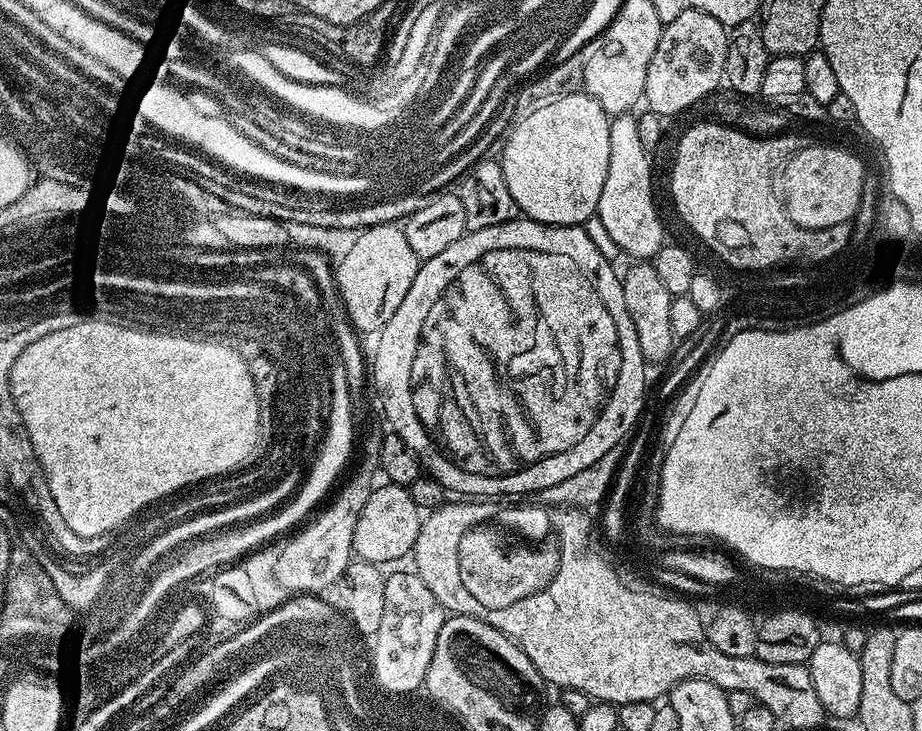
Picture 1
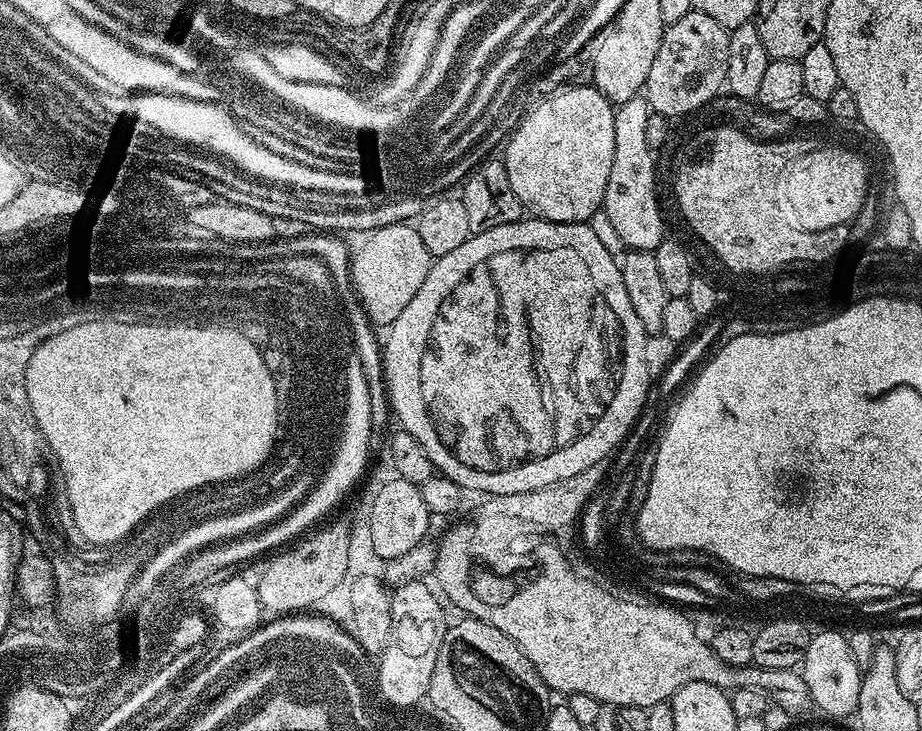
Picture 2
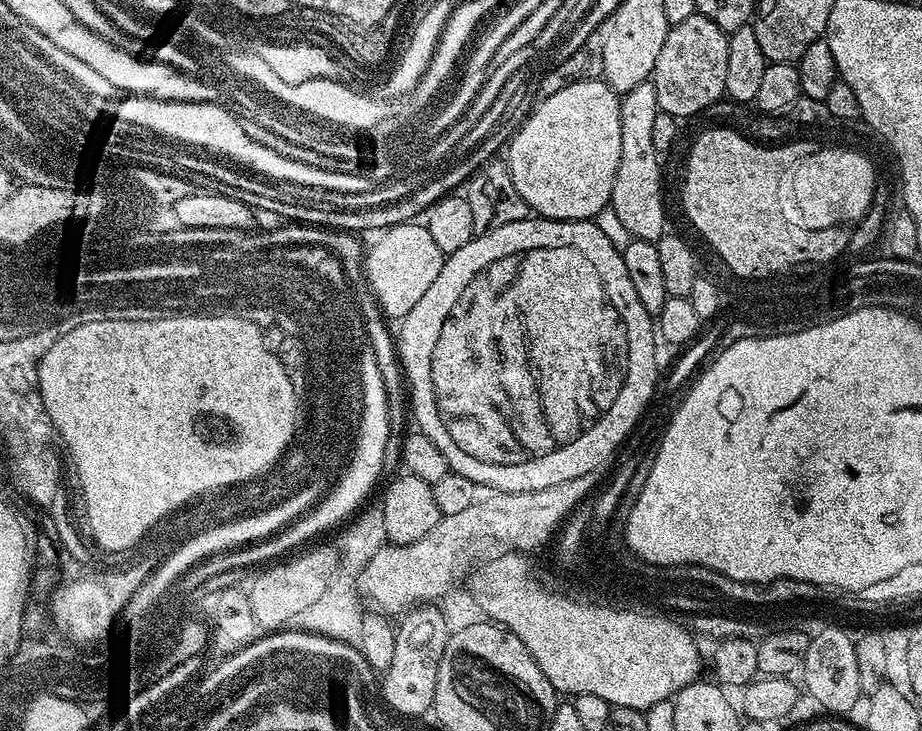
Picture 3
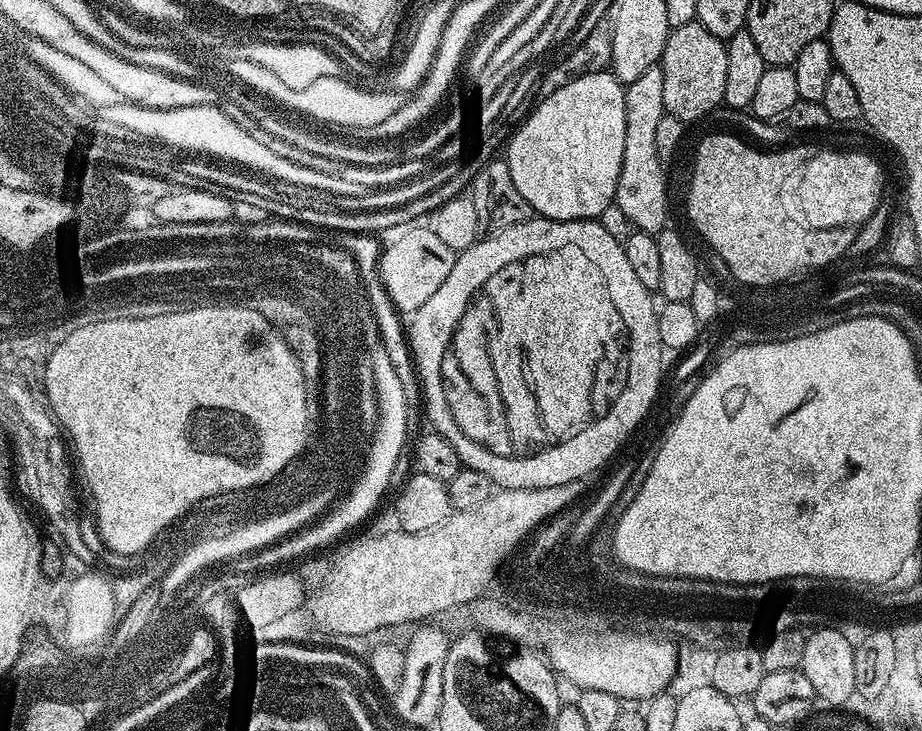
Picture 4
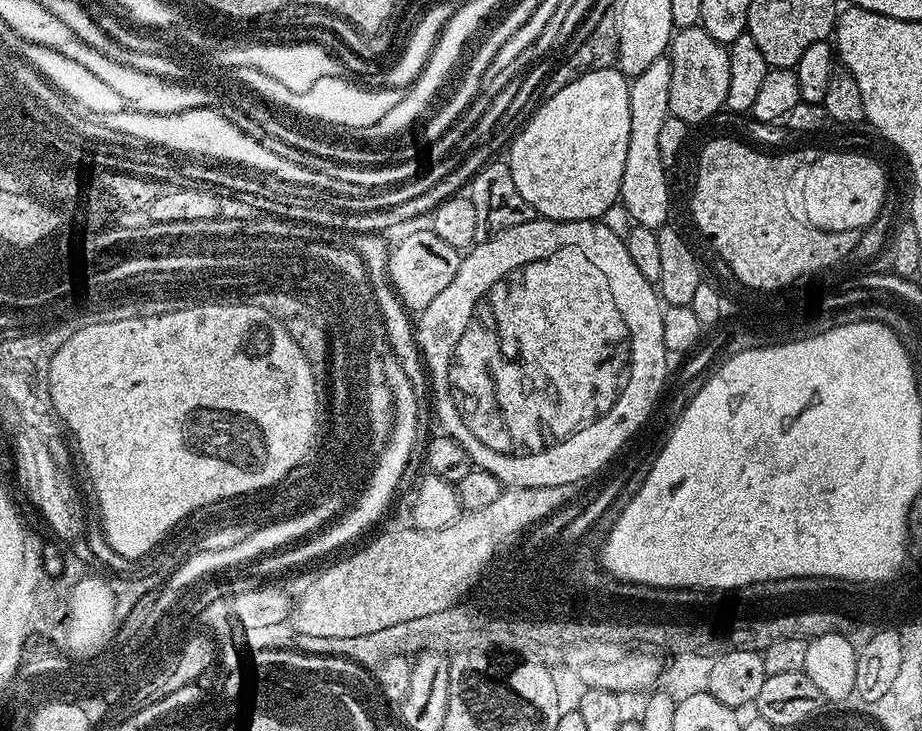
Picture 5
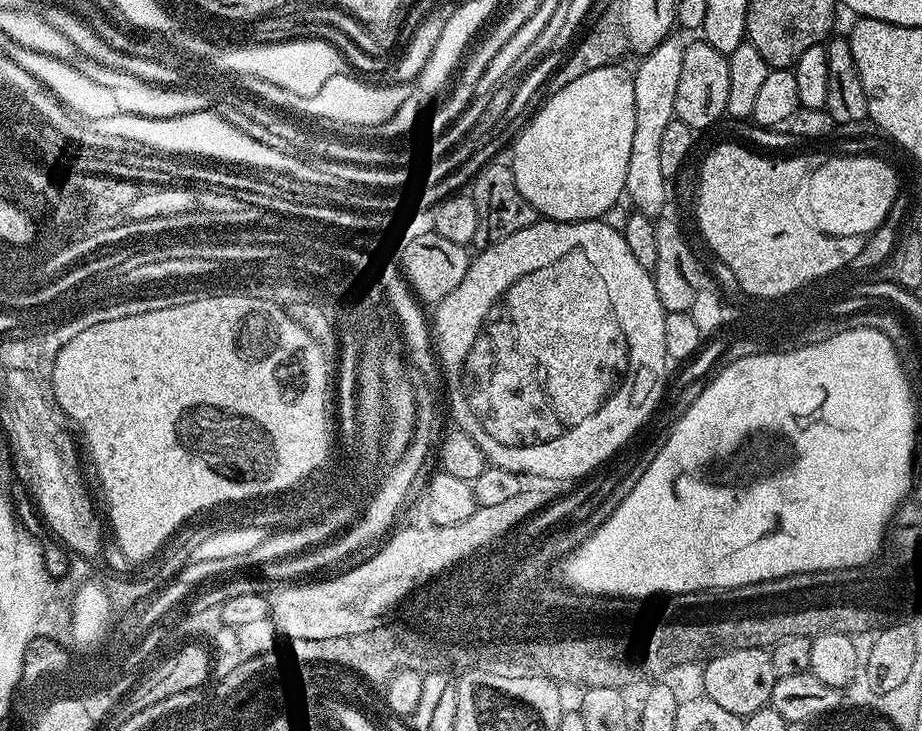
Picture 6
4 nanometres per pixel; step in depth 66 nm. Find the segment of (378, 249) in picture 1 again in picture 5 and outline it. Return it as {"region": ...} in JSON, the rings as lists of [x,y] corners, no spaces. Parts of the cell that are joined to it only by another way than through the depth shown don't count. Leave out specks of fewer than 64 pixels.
{"region":[[[430,230],[412,232],[394,244],[388,253],[388,276],[393,290],[409,313],[419,314],[434,302],[434,298],[438,298],[438,294],[442,294],[442,290],[446,290],[446,286],[450,286],[454,274],[458,274],[461,259],[461,253],[454,246],[442,242],[442,238]]]}

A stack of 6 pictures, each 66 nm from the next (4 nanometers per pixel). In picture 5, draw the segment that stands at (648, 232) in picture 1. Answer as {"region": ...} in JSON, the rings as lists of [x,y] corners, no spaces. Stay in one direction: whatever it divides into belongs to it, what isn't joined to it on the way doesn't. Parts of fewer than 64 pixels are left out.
{"region":[[[668,59],[652,63],[628,85],[630,94],[630,146],[626,150],[626,170],[622,174],[619,203],[642,228],[657,230],[669,223],[670,205],[661,200],[661,194],[670,187],[666,165],[658,152],[658,134],[662,122],[670,115],[670,62]]]}

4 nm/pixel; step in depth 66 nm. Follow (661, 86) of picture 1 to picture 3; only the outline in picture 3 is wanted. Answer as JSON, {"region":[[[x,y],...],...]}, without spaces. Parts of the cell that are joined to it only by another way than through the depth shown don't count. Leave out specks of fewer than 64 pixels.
{"region":[[[699,14],[669,27],[650,77],[660,111],[677,118],[699,117],[725,95],[728,37],[729,33]]]}

